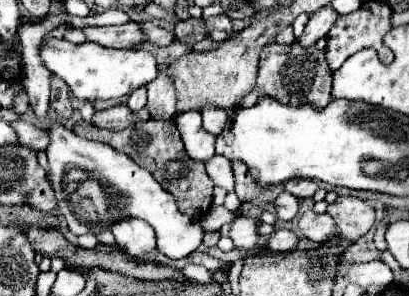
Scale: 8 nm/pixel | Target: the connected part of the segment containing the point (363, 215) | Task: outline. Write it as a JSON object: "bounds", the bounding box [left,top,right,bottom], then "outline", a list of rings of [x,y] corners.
{"bounds":[326,195,374,245],"outline":[[[340,195],[334,203],[328,205],[326,213],[336,221],[336,233],[342,237],[340,243],[344,245],[354,243],[374,225],[374,209],[358,197]]]}

